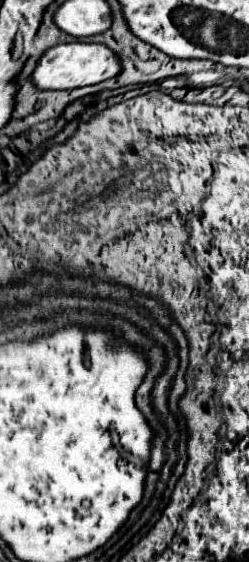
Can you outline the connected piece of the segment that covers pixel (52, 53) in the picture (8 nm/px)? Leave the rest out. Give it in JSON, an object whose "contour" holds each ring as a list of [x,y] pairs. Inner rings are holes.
{"contour":[[[76,41],[76,43],[60,43],[46,49],[44,55],[38,59],[30,79],[38,89],[76,89],[76,87],[86,87],[112,79],[118,73],[120,73],[120,61],[108,47],[100,43]]]}

